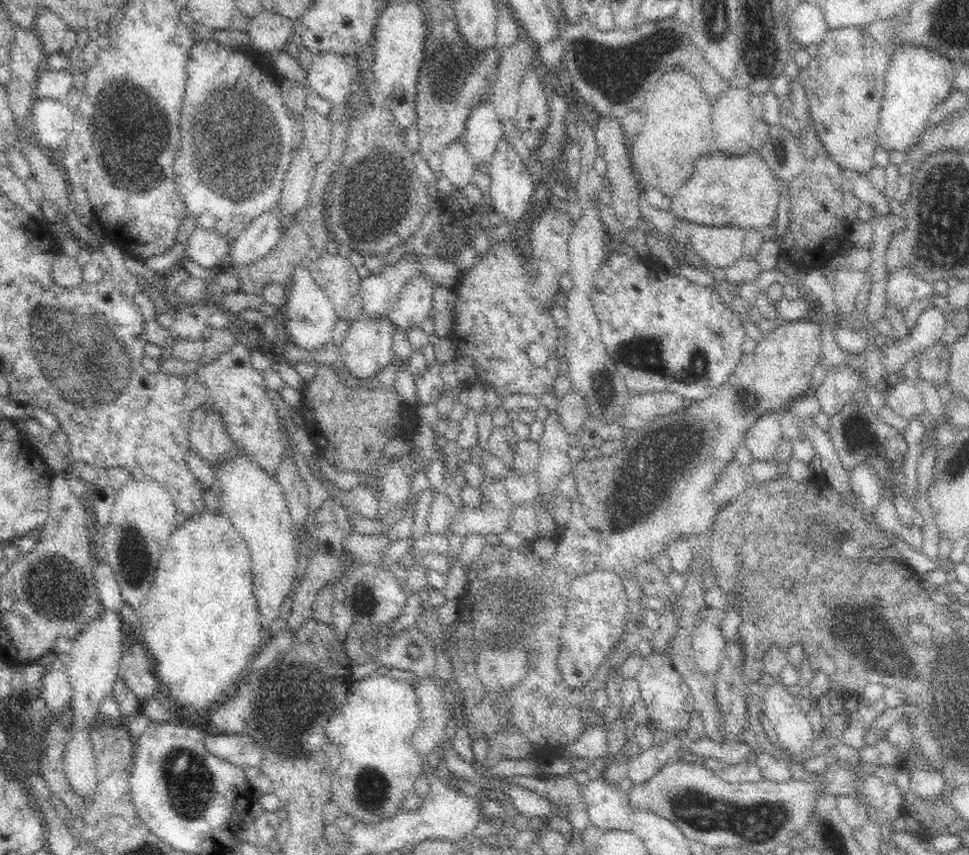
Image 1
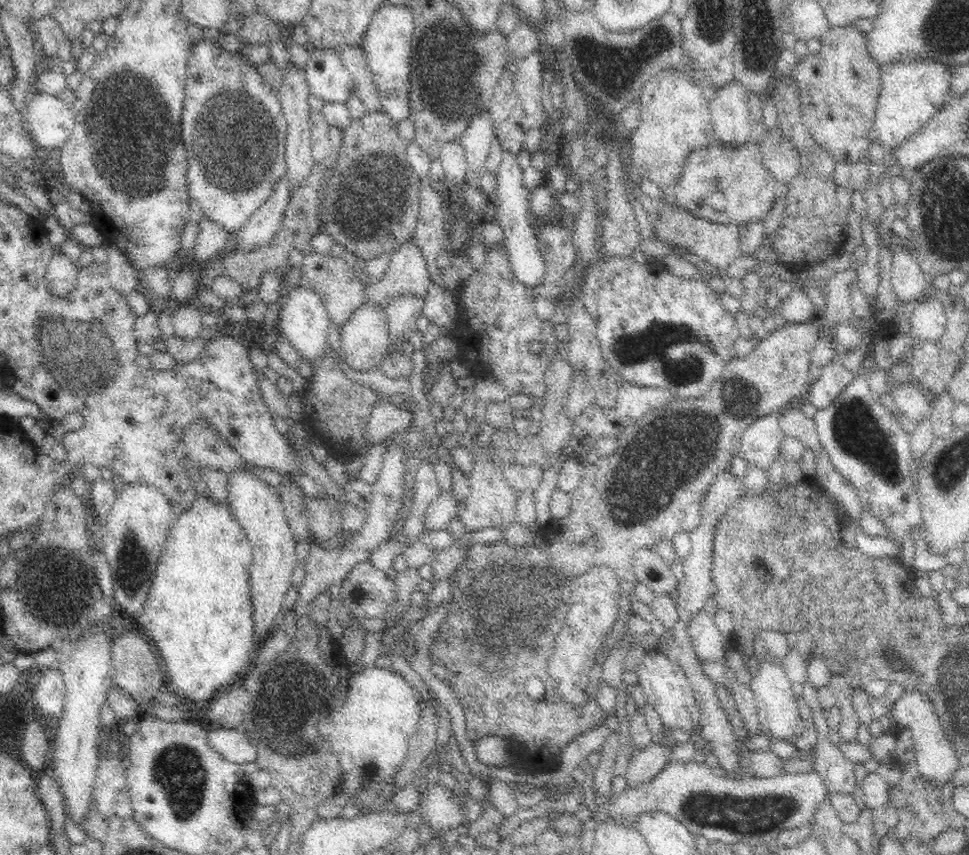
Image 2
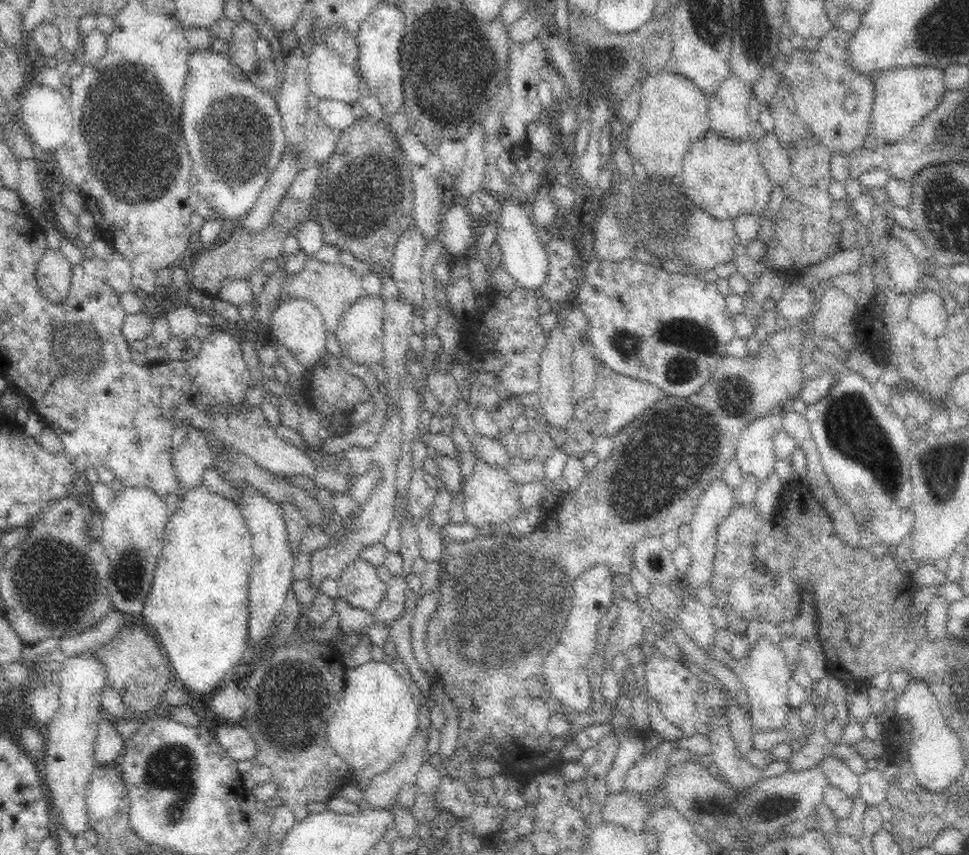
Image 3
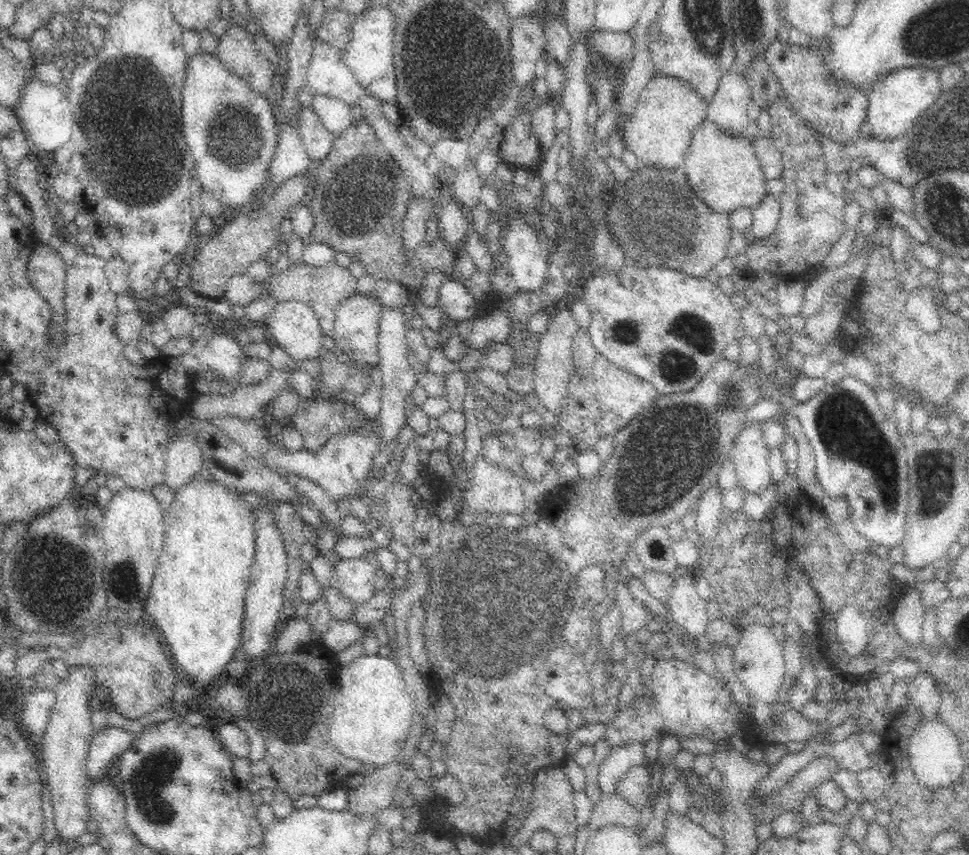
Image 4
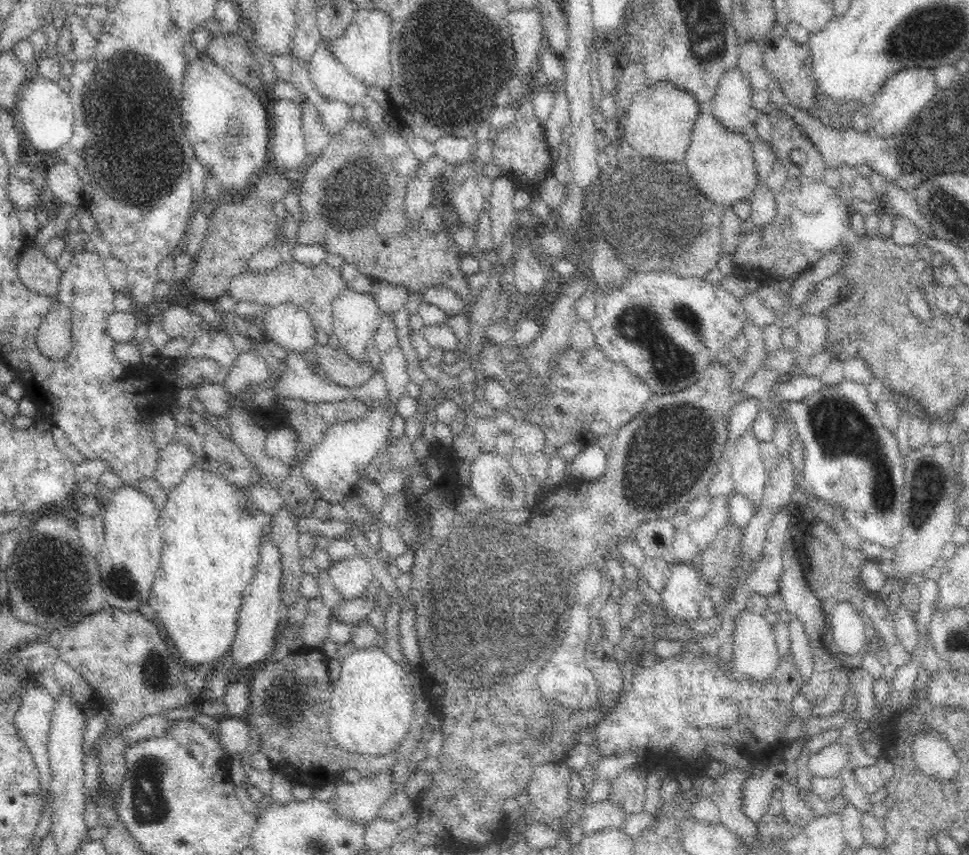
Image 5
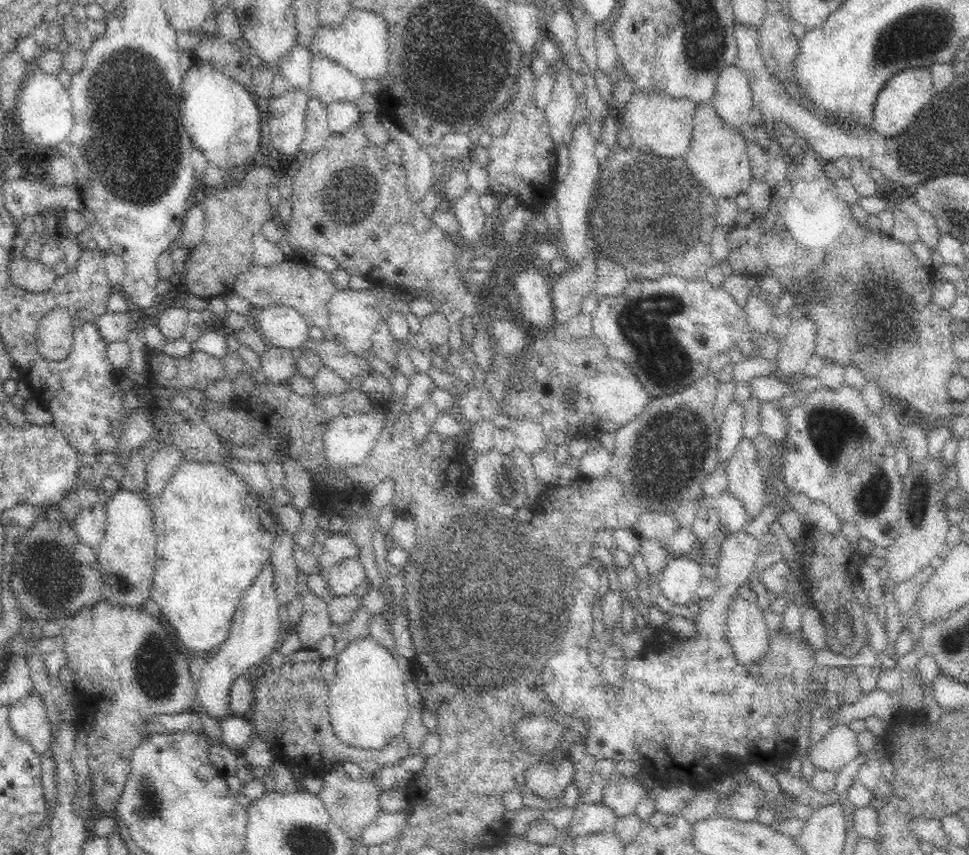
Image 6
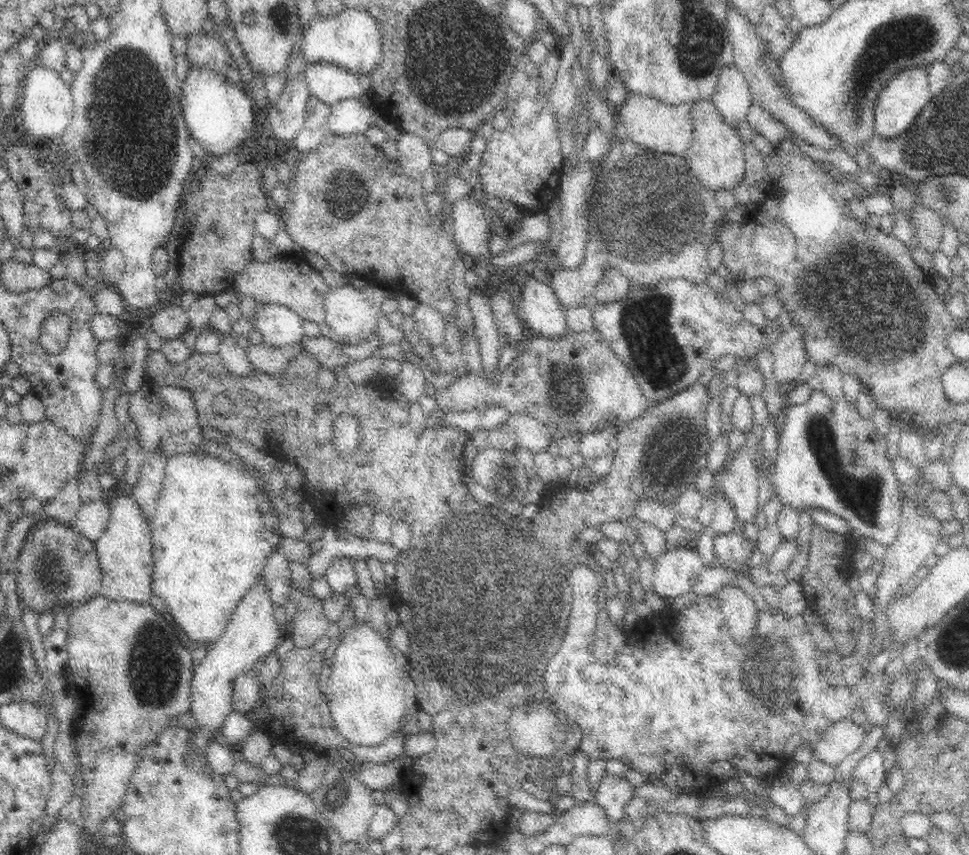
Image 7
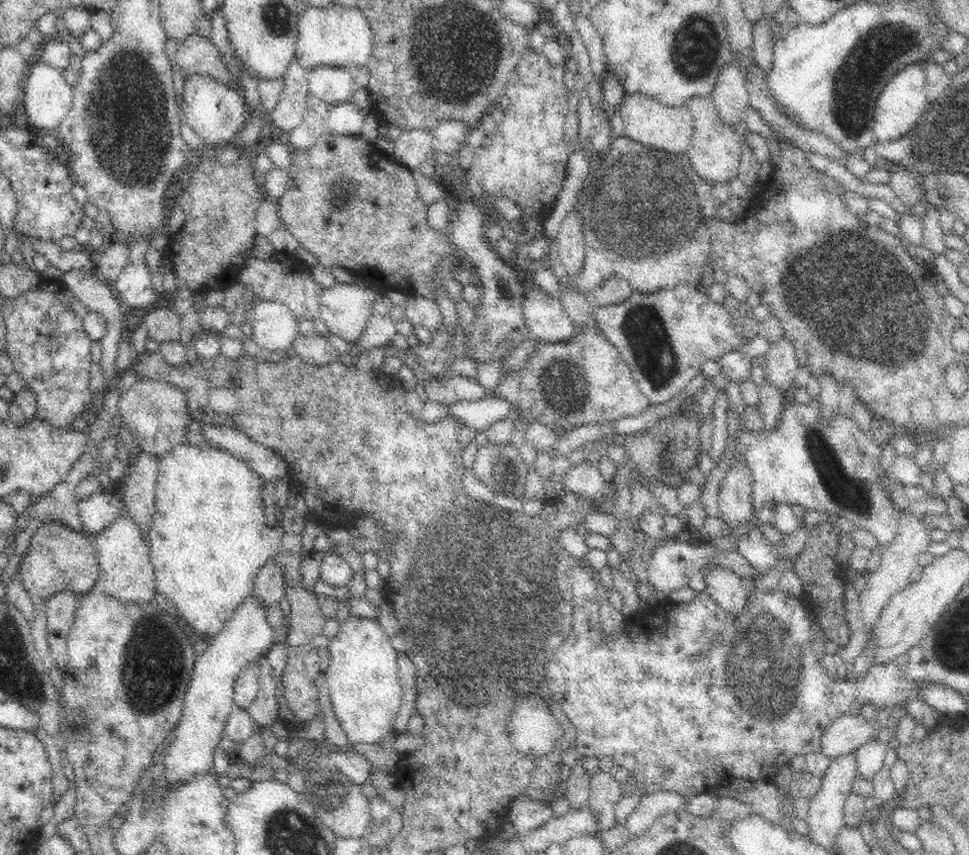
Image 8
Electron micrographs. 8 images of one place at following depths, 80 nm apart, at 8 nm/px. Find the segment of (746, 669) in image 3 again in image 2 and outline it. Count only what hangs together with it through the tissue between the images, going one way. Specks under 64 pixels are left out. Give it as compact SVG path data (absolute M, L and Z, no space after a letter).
M757 662L751 671L751 687L749 692L755 696L757 713L762 730L768 732L774 739L784 740L796 747L799 736L804 734L809 721L802 719L798 713L798 697L794 696L790 681L784 673L783 665L776 663Z

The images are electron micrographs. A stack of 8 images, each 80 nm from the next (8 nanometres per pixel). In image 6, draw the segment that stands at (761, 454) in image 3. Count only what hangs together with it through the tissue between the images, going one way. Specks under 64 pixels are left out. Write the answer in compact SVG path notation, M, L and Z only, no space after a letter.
M743 436L738 448L734 450L727 463L730 493L743 504L745 512L747 512L747 518L757 516L765 505L766 469L760 463L758 452L754 448L754 442Z

